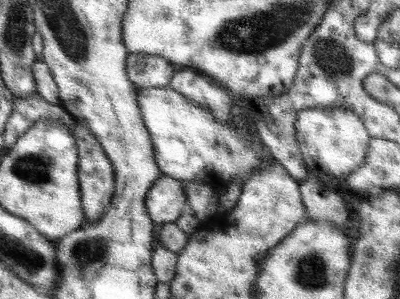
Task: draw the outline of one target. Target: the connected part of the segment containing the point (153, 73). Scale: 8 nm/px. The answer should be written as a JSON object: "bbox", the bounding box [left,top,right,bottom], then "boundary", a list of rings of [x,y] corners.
{"bbox":[126,53,177,89],"boundary":[[[130,53],[126,59],[127,75],[138,89],[168,86],[177,68],[168,59],[149,53]]]}

